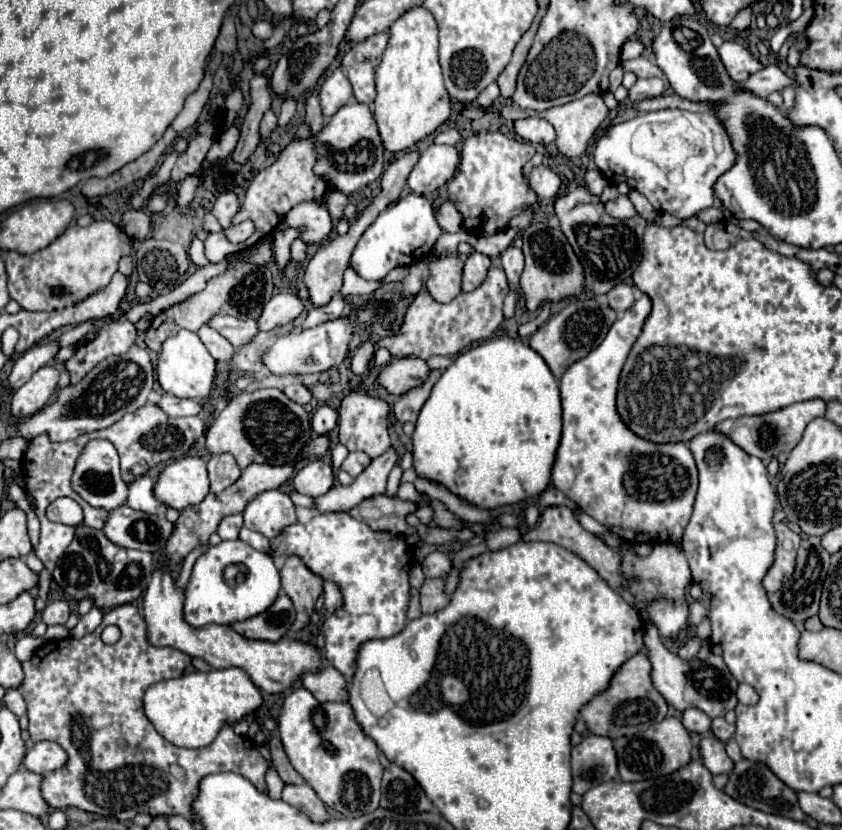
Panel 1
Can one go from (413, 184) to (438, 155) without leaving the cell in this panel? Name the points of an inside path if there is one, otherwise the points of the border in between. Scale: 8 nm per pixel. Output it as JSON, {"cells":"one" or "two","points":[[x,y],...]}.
{"cells":"one","points":[[419,179]]}

